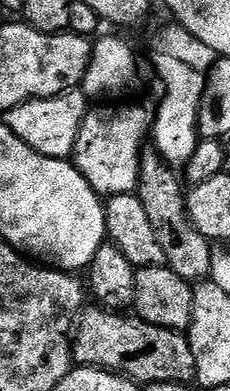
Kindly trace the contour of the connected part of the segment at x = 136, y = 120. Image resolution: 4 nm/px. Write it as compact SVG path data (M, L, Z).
M118 106L93 107L85 116L76 139L76 169L101 198L137 191L140 156L150 132L149 113L144 113L140 108L114 107Z

